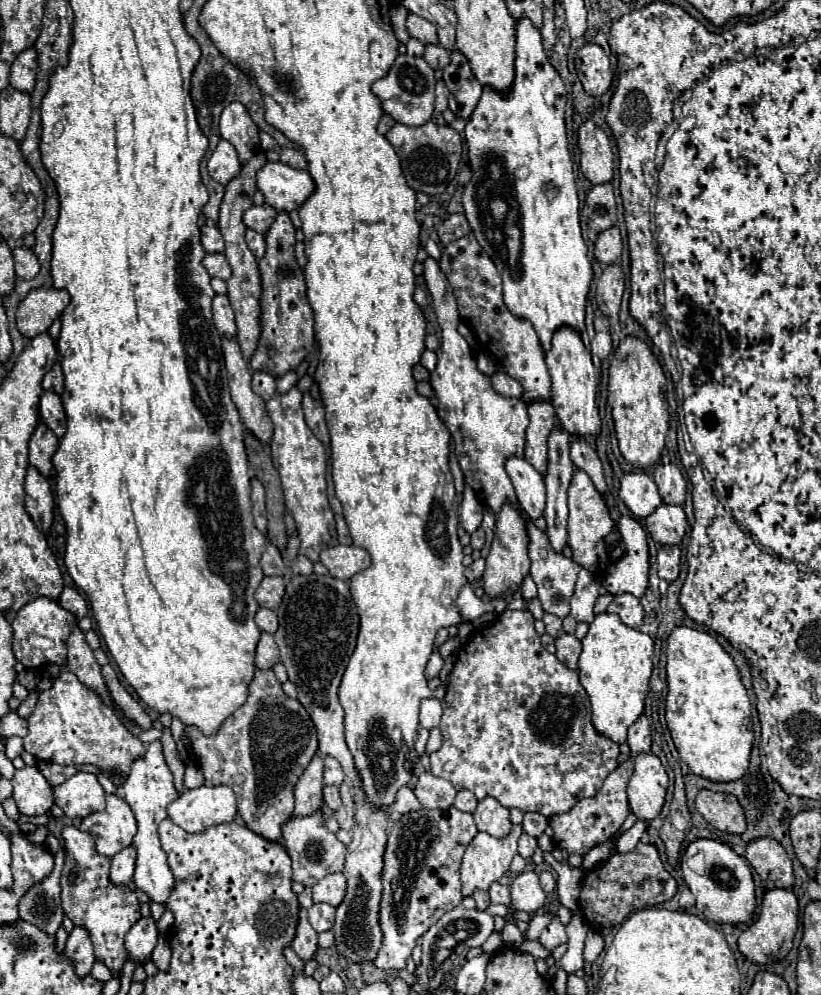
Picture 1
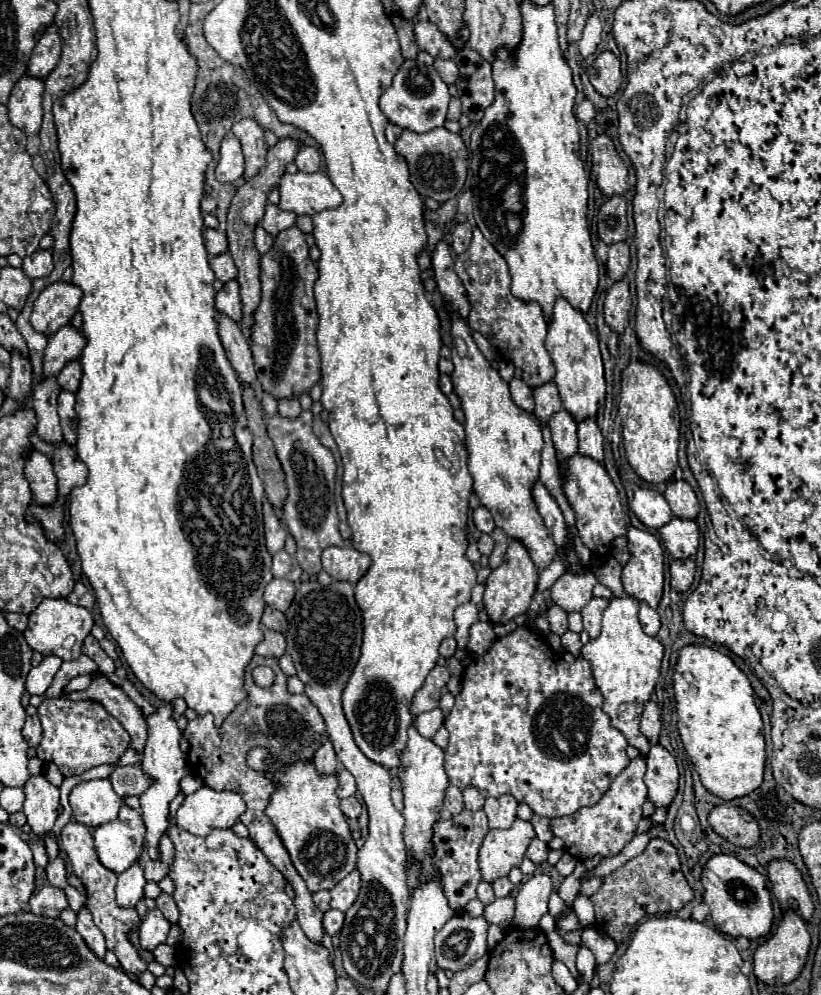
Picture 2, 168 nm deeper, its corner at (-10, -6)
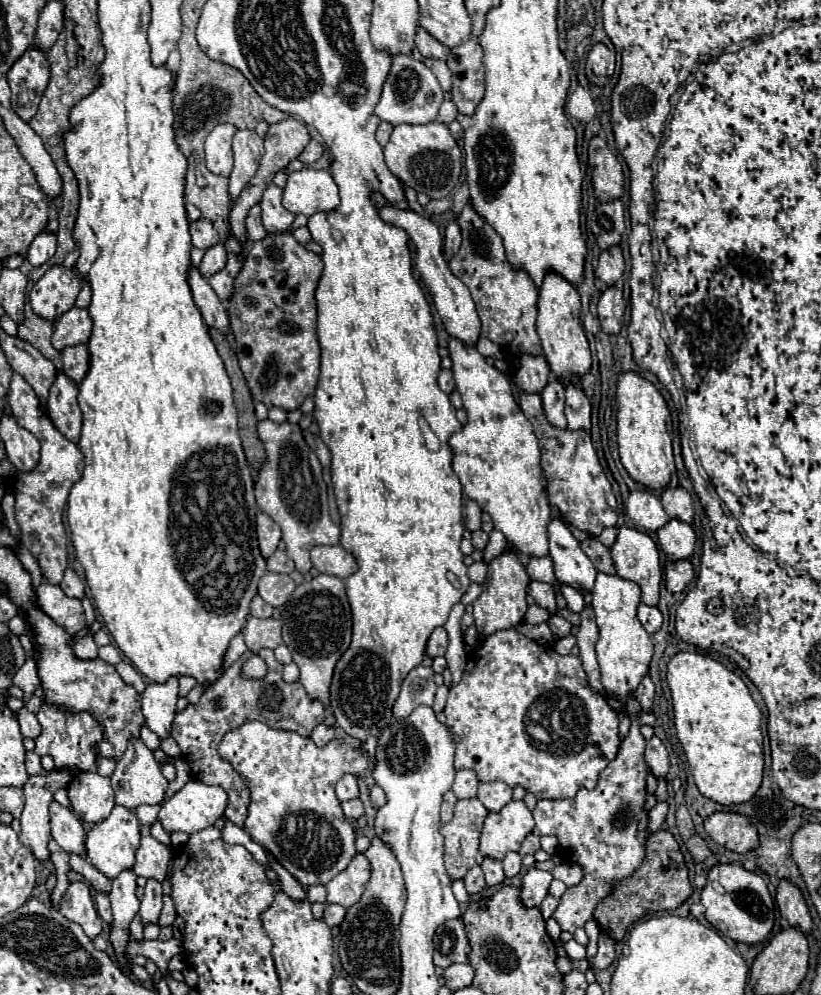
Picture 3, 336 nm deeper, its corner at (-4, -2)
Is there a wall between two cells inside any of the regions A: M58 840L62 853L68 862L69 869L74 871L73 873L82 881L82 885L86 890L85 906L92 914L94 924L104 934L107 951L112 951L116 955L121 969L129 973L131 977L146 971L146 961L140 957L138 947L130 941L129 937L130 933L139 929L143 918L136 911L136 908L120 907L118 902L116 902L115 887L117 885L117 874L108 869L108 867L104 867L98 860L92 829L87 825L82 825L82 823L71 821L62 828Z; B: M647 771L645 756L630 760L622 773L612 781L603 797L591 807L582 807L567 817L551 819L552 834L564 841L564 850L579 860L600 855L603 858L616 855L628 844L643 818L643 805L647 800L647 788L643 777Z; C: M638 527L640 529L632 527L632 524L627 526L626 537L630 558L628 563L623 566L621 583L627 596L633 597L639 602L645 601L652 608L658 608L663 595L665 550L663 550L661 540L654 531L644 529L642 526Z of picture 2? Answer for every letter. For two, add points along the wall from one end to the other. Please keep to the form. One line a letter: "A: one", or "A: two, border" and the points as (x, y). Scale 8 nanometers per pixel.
A: one
B: one
C: one

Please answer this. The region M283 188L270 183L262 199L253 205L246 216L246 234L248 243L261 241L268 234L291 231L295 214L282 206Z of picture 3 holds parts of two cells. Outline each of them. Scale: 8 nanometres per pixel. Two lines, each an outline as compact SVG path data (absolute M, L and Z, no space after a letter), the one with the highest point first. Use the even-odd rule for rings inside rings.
M270 183L259 202L261 207L261 221L269 234L291 231L295 214L290 213L282 206L283 188Z
M256 203L249 209L245 225L248 243L261 241L269 234L261 221L261 207L259 203Z

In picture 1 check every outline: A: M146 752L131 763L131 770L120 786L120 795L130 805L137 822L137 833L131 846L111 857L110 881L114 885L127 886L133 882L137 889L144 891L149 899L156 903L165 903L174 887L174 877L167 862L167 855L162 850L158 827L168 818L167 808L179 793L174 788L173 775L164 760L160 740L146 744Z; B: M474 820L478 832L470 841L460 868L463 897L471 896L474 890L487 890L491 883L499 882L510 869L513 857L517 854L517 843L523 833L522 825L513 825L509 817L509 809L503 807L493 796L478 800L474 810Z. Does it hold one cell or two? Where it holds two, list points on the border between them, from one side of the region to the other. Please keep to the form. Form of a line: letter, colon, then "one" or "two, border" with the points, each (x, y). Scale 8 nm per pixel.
A: two, border (131, 845), (136, 852), (132, 873), (133, 881)
B: two, border (513, 825), (504, 836), (494, 836), (485, 831), (479, 832)

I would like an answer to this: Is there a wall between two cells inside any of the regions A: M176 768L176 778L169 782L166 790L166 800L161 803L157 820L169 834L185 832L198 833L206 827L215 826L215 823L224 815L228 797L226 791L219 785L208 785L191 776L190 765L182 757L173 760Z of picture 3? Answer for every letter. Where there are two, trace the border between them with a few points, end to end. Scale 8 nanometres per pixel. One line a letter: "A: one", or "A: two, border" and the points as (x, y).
A: two, border (191, 776), (178, 790), (166, 797)

